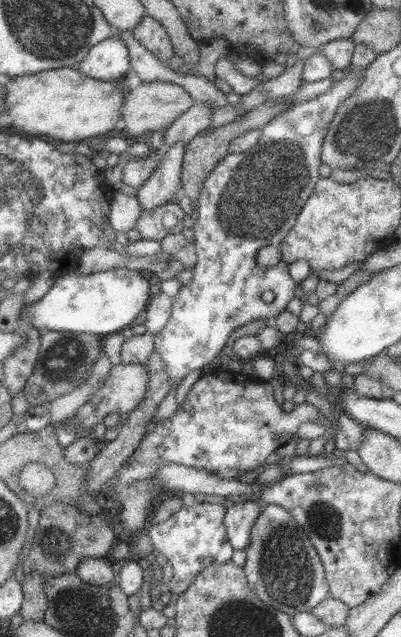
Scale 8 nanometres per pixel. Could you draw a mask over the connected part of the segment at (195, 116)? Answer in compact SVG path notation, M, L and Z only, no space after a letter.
M206 103L193 104L177 117L164 131L162 141L165 147L182 143L185 145L200 131L206 131L211 124L213 107Z

